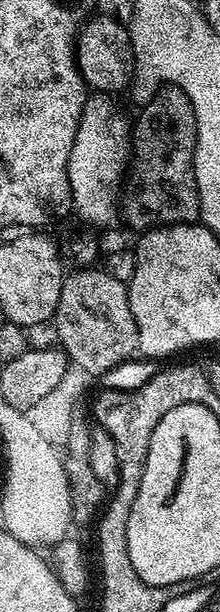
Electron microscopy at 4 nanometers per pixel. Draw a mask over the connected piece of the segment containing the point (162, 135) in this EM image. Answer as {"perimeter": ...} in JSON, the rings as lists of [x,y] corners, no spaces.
{"perimeter":[[[173,86],[159,87],[151,96],[154,97],[141,105],[143,108],[138,121],[133,121],[132,124],[132,159],[129,161],[128,175],[120,192],[121,219],[126,219],[127,226],[138,228],[137,230],[162,228],[165,224],[192,224],[200,216],[198,186],[194,178],[198,119],[192,102],[188,94],[184,94],[184,90]]]}

